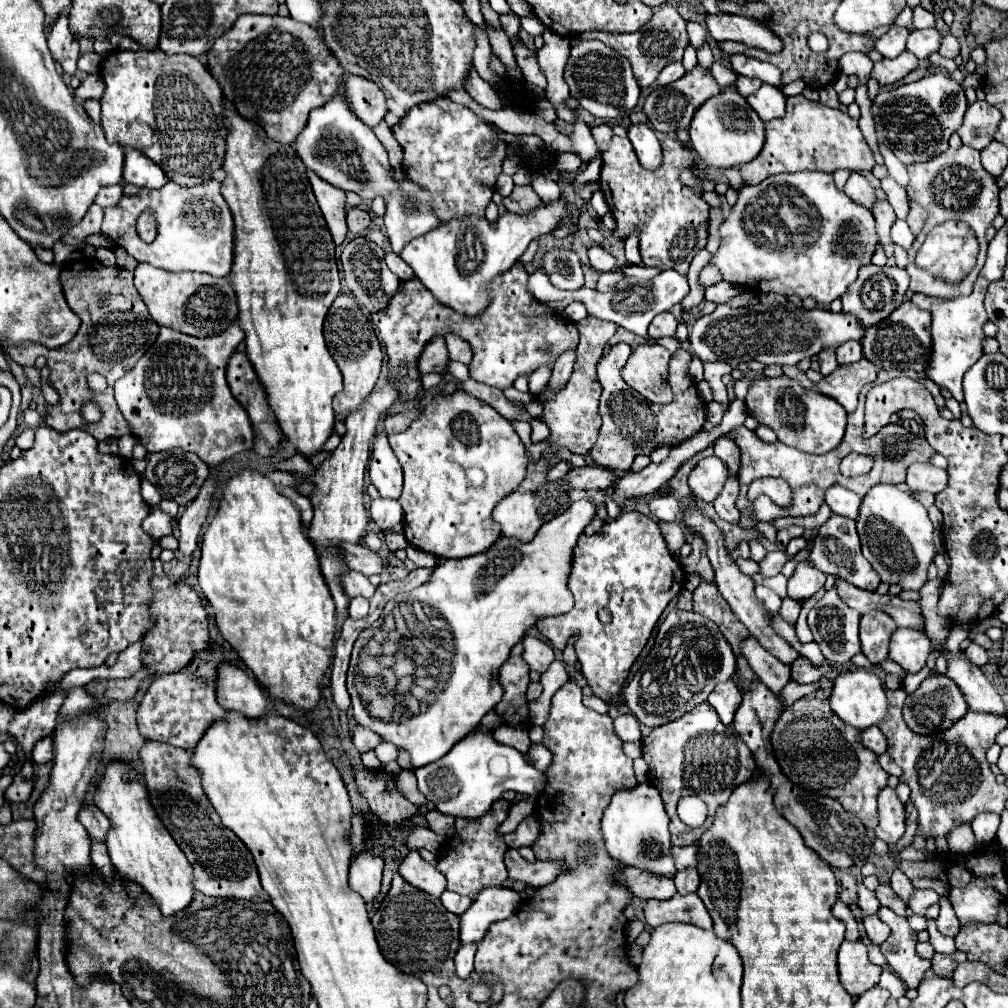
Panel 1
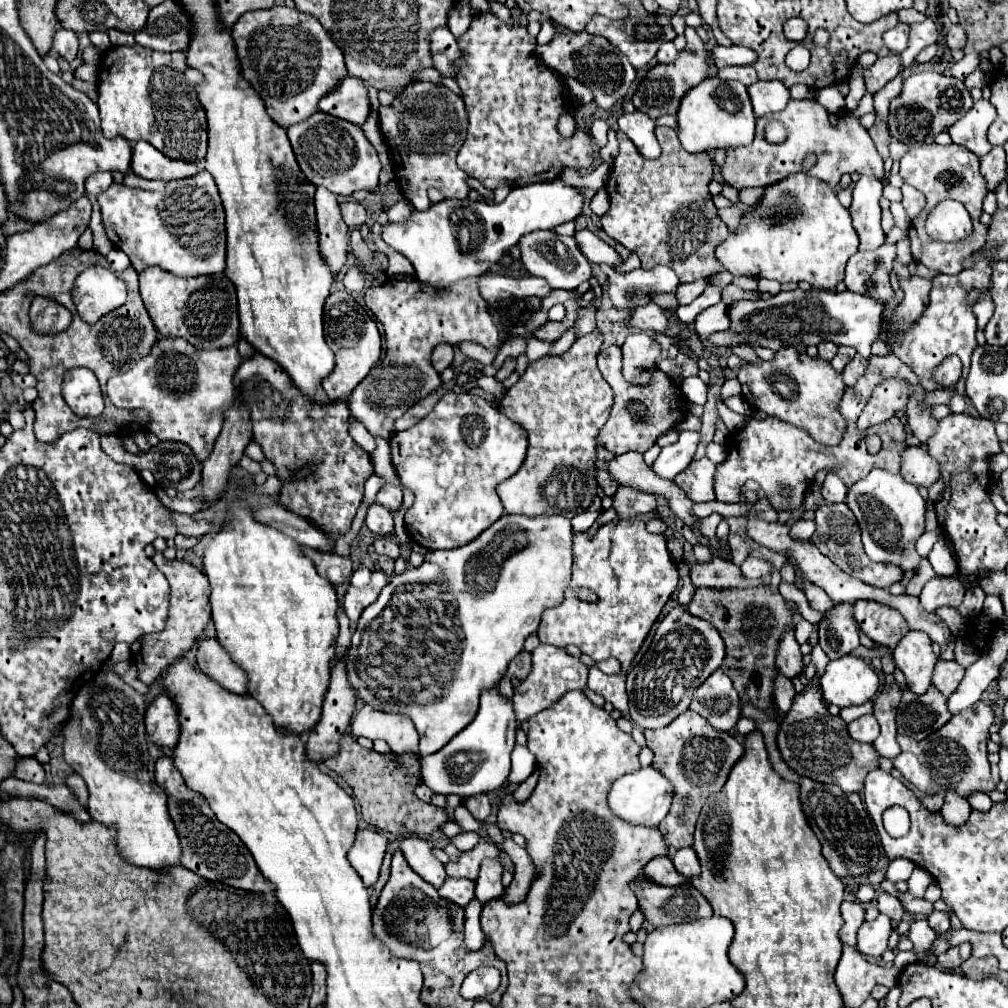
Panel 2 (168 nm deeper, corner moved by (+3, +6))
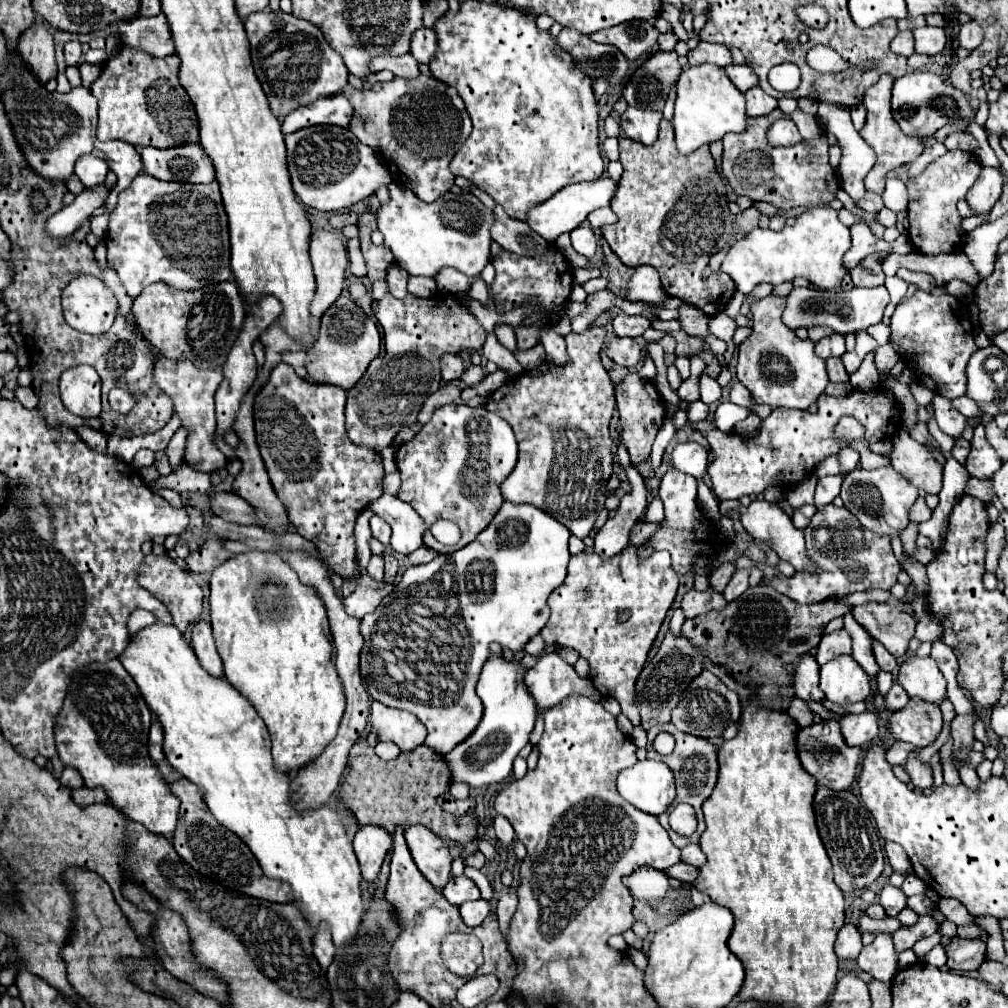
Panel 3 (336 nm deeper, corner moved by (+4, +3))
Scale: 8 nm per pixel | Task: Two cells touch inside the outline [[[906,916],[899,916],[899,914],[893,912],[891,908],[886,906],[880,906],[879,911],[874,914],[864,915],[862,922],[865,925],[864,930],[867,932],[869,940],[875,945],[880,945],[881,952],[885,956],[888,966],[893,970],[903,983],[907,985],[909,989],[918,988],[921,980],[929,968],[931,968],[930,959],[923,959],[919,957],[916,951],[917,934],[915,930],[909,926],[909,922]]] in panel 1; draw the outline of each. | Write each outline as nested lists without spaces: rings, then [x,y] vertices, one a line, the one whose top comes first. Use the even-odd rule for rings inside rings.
[[[886,906],[879,907],[877,916],[891,930],[889,938],[880,945],[888,966],[909,989],[918,988],[926,971],[931,968],[931,962],[917,954],[915,930],[909,926],[906,916],[899,916]]]
[[[877,913],[864,915],[862,917],[862,922],[865,925],[864,930],[867,932],[869,940],[871,940],[875,945],[881,945],[890,936],[890,928],[887,924],[883,923]]]

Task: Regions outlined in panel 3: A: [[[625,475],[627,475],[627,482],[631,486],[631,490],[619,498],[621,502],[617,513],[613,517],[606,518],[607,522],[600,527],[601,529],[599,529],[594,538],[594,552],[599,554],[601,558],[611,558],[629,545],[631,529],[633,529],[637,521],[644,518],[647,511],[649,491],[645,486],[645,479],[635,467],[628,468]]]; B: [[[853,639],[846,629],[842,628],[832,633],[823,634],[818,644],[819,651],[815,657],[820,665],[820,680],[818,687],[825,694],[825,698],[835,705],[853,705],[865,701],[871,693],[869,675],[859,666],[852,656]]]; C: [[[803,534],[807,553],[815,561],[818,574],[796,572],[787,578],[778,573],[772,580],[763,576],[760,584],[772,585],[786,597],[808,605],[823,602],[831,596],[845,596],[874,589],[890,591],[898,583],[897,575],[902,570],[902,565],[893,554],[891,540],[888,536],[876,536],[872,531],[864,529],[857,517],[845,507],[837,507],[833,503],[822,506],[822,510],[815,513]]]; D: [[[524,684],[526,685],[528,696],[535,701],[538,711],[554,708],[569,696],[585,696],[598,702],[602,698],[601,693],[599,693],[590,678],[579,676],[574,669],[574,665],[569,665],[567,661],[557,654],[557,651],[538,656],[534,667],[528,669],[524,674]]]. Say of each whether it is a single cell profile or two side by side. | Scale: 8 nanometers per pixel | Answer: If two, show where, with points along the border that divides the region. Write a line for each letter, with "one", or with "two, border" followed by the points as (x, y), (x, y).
A: one
B: two, border (851, 655), (839, 655), (820, 666)
C: one
D: one

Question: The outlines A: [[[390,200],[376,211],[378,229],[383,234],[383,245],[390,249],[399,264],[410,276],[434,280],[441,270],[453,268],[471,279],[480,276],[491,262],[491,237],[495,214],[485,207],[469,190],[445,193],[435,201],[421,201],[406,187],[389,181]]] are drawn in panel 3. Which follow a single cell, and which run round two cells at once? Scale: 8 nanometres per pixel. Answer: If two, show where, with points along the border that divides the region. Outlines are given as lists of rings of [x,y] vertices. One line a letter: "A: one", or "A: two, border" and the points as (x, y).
A: one

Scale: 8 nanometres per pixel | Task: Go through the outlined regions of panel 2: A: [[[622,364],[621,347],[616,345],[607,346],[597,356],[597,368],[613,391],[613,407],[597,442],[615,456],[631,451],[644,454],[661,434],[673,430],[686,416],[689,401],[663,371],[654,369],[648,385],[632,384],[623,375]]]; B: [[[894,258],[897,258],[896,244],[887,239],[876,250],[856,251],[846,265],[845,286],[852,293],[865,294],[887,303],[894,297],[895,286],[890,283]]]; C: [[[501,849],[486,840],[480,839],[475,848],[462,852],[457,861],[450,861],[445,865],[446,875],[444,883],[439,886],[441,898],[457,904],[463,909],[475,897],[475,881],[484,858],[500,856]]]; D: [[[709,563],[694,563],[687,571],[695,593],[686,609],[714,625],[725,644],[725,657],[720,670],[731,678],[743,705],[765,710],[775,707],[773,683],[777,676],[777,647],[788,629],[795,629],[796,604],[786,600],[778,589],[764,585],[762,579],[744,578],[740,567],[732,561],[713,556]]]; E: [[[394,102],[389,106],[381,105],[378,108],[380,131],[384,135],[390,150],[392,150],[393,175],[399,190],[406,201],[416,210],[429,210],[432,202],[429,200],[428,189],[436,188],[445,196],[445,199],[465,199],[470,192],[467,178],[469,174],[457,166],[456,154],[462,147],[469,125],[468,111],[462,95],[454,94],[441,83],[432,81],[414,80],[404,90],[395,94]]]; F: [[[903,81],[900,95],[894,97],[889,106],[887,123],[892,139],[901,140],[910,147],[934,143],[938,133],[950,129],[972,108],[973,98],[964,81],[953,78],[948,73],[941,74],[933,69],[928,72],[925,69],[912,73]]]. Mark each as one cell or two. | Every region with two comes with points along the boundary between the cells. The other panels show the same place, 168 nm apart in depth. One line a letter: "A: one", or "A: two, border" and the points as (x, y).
A: one
B: one
C: two, border (447, 877), (468, 877), (474, 881)
D: two, border (763, 584), (742, 588), (716, 589), (700, 587), (695, 589)
E: one
F: one

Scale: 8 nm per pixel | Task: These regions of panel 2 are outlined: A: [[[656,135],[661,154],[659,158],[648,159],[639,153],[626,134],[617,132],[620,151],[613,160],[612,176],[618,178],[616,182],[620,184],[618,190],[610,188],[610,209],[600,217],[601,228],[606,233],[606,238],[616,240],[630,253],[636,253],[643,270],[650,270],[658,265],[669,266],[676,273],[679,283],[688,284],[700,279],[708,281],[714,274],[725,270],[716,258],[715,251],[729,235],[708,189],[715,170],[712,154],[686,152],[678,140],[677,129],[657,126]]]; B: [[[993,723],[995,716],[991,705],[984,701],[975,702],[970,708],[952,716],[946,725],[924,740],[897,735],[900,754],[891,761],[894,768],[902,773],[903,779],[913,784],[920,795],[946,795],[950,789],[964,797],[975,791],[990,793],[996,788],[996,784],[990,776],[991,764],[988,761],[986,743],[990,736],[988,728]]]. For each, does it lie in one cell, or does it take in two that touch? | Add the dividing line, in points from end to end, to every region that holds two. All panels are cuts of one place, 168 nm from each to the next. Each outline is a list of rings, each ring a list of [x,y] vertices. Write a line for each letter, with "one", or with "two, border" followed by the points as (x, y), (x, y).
A: one
B: one

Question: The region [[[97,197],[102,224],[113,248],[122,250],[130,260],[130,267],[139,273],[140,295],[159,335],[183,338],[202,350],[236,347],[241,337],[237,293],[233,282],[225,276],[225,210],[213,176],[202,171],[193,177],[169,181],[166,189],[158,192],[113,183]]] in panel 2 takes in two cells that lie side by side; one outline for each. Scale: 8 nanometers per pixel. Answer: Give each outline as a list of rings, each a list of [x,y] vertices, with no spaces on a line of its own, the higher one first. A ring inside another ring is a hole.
[[[208,171],[169,181],[166,189],[150,191],[113,183],[97,196],[101,218],[113,248],[122,250],[137,273],[157,266],[175,276],[195,277],[225,273],[227,233],[225,210]]]
[[[157,266],[139,273],[139,291],[152,323],[161,337],[178,337],[202,350],[235,346],[241,337],[237,293],[225,273],[181,277]]]

